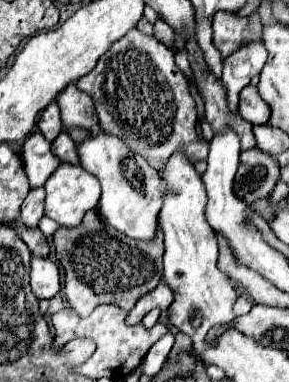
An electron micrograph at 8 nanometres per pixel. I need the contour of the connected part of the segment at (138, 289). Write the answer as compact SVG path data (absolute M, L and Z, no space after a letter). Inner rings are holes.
M89 210L83 218L83 222L75 228L59 228L53 236L57 258L65 268L65 296L69 304L77 310L79 316L91 314L101 304L115 304L123 310L129 310L137 298L153 290L163 274L163 234L161 230L151 242L139 242L133 238L127 238L125 234L119 234L115 228L107 226L103 220L99 220L97 210Z

